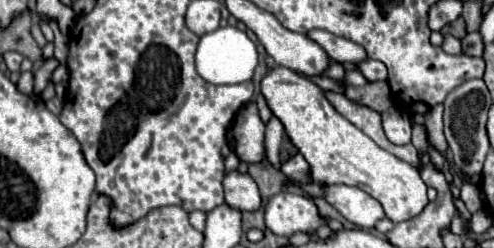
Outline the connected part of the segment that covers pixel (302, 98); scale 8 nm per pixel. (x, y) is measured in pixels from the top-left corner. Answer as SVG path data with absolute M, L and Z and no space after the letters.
M275 65L261 79L261 95L265 97L271 113L283 123L285 135L309 163L313 181L329 185L343 183L363 189L383 205L385 215L393 223L415 217L427 205L427 185L421 181L419 171L383 151L361 129L341 117L329 103L325 91L311 79Z

